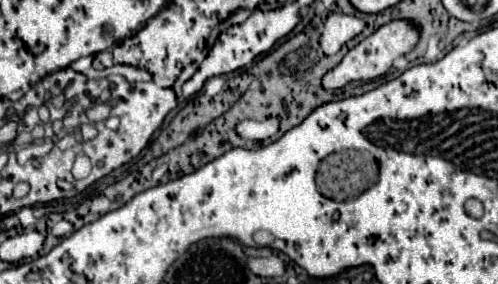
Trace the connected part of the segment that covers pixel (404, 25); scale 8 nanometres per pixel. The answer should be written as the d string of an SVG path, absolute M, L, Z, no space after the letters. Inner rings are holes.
M398 19L398 21L390 21L388 25L382 25L370 37L366 37L354 49L350 49L344 55L344 59L322 77L322 87L328 91L334 91L334 89L346 87L350 81L370 81L384 75L396 57L402 57L418 43L418 35L420 35L418 29L414 29L408 21Z

